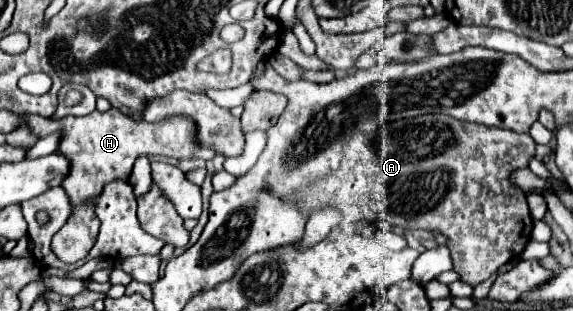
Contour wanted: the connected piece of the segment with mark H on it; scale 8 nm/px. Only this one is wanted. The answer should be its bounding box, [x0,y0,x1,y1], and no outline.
[30,108,216,264]

